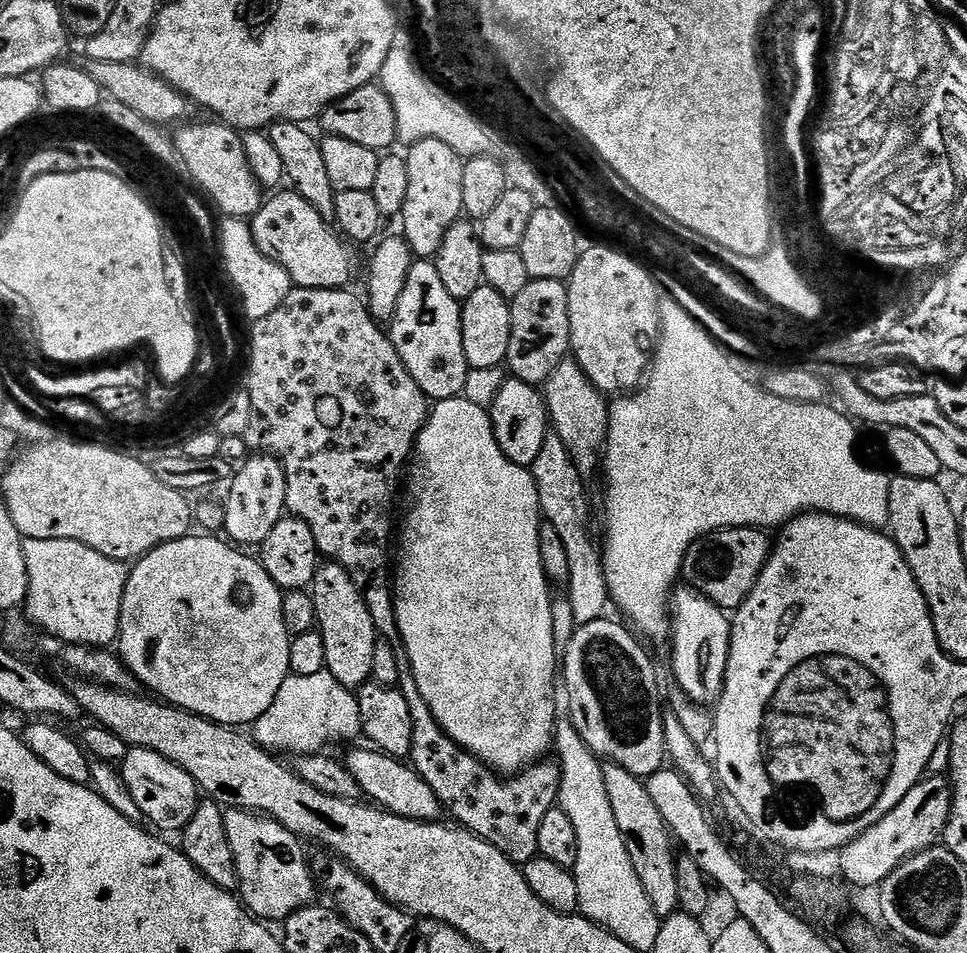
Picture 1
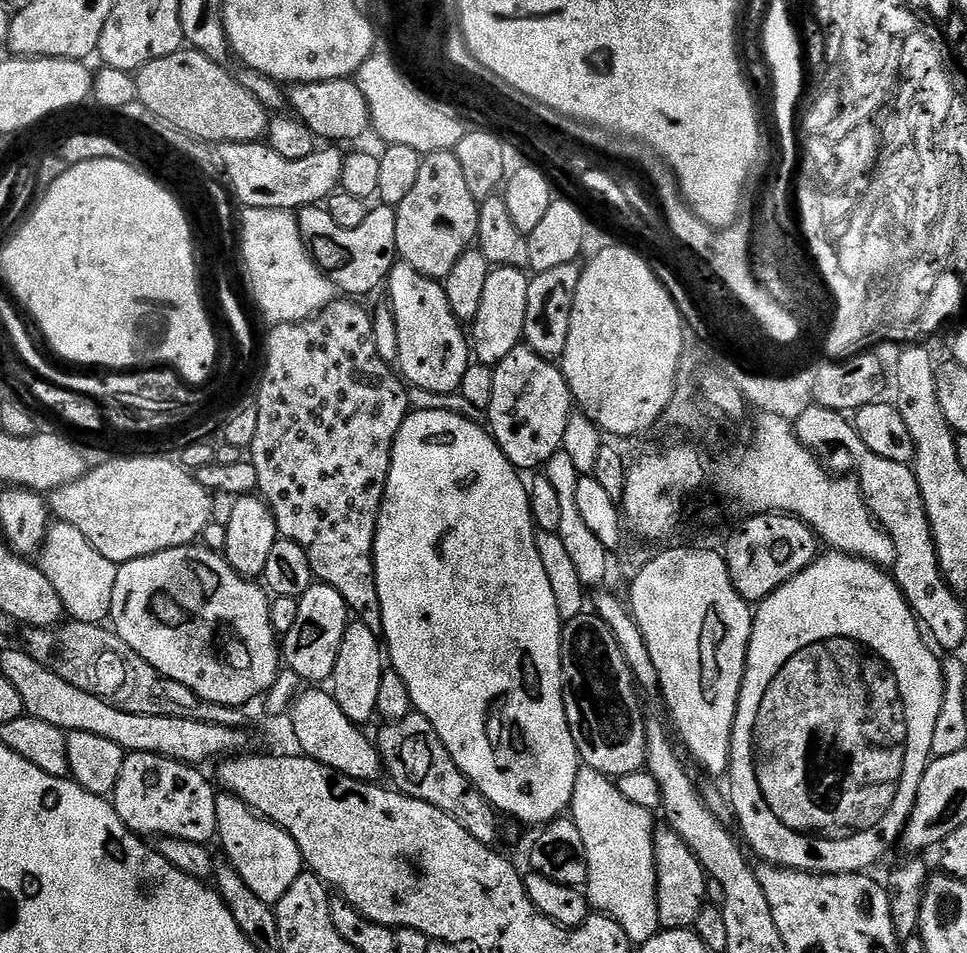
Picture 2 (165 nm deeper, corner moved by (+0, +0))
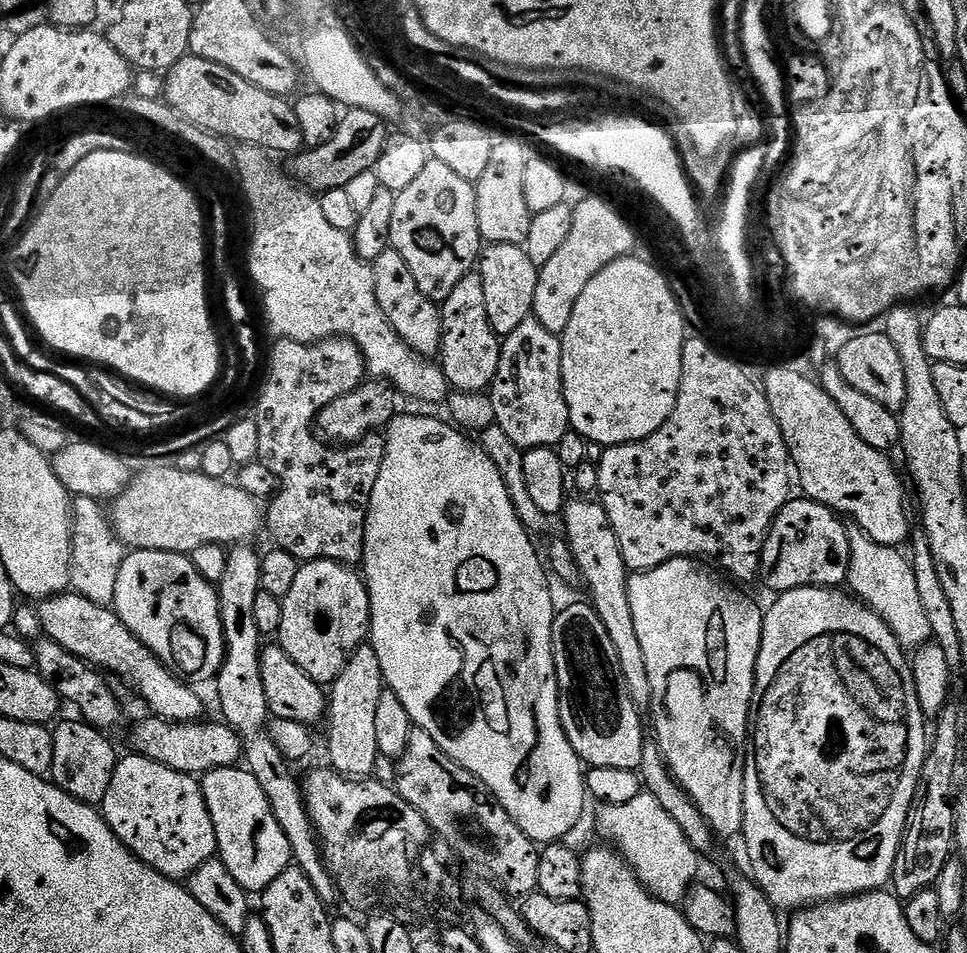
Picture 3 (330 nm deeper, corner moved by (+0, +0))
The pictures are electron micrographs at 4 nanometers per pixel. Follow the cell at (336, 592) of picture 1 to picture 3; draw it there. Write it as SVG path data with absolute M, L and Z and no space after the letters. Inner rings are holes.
M365 642L348 659L340 677L330 685L330 695L327 697L327 763L349 780L369 779L375 770L375 762L381 756L374 721L378 711L378 698L382 698L384 691L386 685L382 662L378 662L378 654L373 650L371 643Z

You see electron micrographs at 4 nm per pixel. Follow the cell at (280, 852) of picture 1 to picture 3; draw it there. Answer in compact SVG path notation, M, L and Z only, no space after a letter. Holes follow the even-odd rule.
M244 766L219 768L204 773L200 789L206 810L210 810L214 822L218 859L230 874L234 874L245 892L263 892L274 878L278 878L278 874L290 867L293 859L290 842L286 842L286 834L282 834L282 826L278 826L278 818L274 818L274 810L270 810L270 802L266 802L258 778L254 778L254 774Z

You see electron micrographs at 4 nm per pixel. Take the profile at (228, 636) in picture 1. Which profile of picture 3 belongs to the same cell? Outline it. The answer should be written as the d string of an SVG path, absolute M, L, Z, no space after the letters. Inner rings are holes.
M132 550L127 553L122 562L122 570L118 574L118 590L116 591L116 602L114 610L118 618L122 618L124 625L128 627L146 647L175 675L185 682L201 686L207 682L215 681L220 675L220 667L224 665L224 631L220 625L220 594L214 584L203 577L198 569L192 564L191 559L183 552L159 552L158 550Z

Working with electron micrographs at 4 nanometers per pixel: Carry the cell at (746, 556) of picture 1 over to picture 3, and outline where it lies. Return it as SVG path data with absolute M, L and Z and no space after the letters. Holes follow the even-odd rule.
M789 499L788 504L782 506L768 531L764 553L760 556L763 579L768 579L776 594L795 588L836 588L848 579L852 562L849 525L844 525L847 523L825 504L799 499Z

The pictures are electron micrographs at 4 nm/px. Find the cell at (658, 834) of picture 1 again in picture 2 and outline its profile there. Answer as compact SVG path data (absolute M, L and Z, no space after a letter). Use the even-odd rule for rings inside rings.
M667 826L656 829L654 838L654 858L658 874L658 918L661 929L673 932L683 928L691 929L698 914L706 906L710 877L698 862L698 858L686 846L686 842L676 831Z

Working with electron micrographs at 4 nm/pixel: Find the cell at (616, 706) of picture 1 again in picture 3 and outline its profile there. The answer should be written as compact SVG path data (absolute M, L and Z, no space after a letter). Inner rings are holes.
M591 603L561 607L552 627L552 649L556 663L556 675L560 677L560 717L570 746L580 755L589 769L610 767L612 770L636 770L642 762L642 750L646 743L644 724L640 721L641 709L634 706L630 690L626 690L626 678L622 678L622 666L618 666L618 650L606 634L600 615Z

